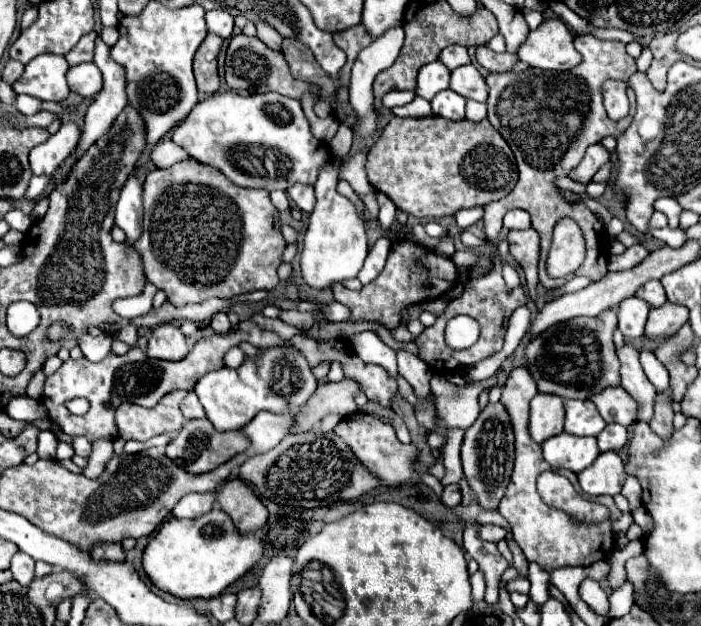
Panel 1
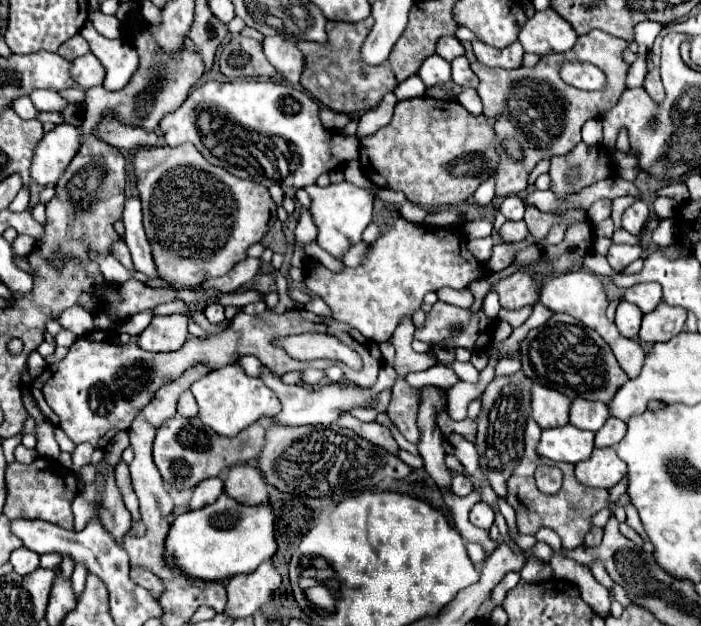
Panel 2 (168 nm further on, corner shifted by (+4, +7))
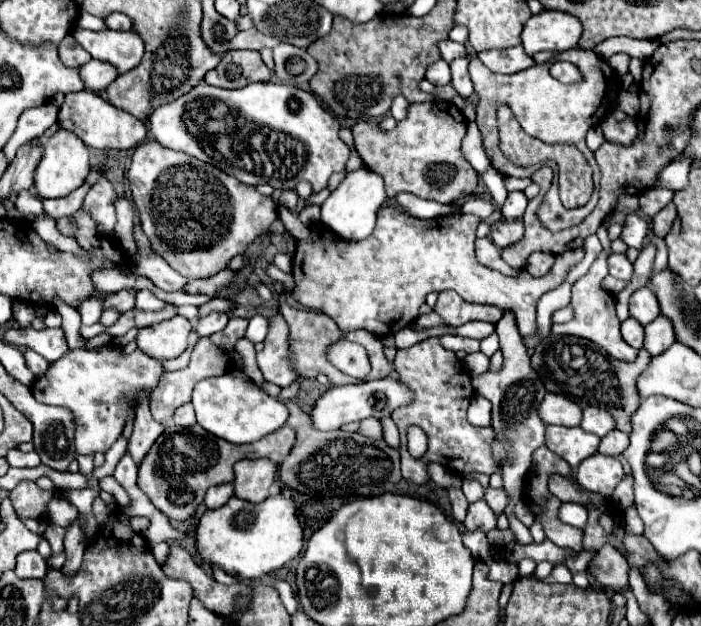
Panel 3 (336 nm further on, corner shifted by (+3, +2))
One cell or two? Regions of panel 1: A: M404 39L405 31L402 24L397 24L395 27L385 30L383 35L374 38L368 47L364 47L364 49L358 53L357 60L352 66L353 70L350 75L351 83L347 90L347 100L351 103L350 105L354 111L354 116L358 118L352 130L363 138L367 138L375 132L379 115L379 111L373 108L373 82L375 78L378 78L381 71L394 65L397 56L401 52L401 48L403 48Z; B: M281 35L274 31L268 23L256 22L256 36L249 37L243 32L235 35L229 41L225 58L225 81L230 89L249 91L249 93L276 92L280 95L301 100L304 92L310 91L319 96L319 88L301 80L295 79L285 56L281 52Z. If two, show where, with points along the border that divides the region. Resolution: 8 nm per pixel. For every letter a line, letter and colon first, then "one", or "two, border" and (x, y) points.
A: one
B: two, border (255, 36), (267, 46), (279, 52)

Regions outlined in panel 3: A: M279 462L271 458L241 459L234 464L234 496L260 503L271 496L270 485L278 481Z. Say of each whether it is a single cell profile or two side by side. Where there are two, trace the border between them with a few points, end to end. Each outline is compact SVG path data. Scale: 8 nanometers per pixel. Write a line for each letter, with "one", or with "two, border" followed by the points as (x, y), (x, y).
A: one

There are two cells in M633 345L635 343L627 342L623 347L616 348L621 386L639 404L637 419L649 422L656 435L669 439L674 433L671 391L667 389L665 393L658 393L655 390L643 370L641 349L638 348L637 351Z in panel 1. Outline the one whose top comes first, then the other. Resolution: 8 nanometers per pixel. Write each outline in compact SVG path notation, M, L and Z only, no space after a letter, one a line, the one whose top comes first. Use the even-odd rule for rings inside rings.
M627 342L623 347L616 348L620 362L621 386L639 404L637 419L651 422L658 392L643 370L641 349L638 348L637 351L633 345L635 343Z
M670 389L665 393L658 393L654 407L653 418L649 422L649 426L656 435L662 438L669 439L674 433L673 415L674 411L671 408L672 396Z

